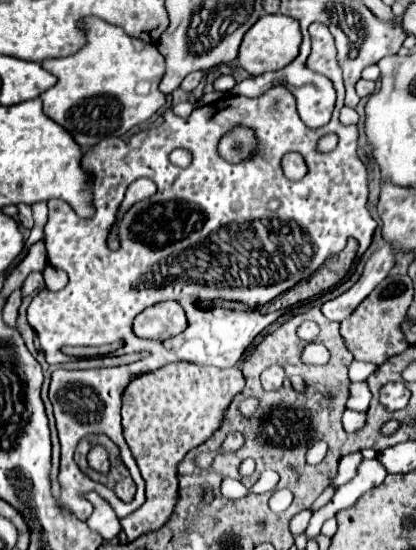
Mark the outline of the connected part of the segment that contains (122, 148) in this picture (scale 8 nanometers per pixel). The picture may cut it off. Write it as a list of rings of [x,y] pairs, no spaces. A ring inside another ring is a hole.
[[[322,23],[310,25],[310,37],[312,53],[306,59],[306,67],[314,73],[326,75],[338,93],[334,117],[328,125],[318,129],[304,125],[296,111],[296,97],[284,85],[276,85],[254,99],[226,95],[212,105],[194,109],[186,119],[168,111],[162,125],[136,133],[130,143],[124,143],[118,137],[106,137],[102,143],[84,153],[82,169],[94,175],[94,217],[78,217],[72,205],[66,201],[48,201],[50,213],[44,227],[48,263],[68,273],[68,285],[60,291],[50,291],[44,287],[28,307],[28,323],[36,331],[42,349],[120,341],[126,343],[130,353],[150,351],[150,355],[138,363],[122,367],[88,371],[60,369],[52,373],[50,401],[62,445],[58,505],[76,515],[80,521],[86,521],[92,515],[92,505],[84,499],[86,491],[96,491],[106,503],[110,503],[120,519],[128,517],[144,503],[144,479],[140,477],[134,455],[124,441],[120,423],[120,397],[124,387],[134,377],[178,361],[234,367],[254,337],[280,317],[280,313],[260,313],[258,309],[262,305],[272,301],[282,291],[294,287],[300,279],[310,277],[328,257],[346,247],[348,237],[374,237],[378,223],[372,219],[366,207],[368,169],[358,157],[358,129],[344,127],[338,121],[338,113],[344,105],[344,85],[340,67],[336,63],[334,39]],[[241,124],[258,131],[259,155],[254,157],[254,161],[230,165],[218,157],[218,139],[224,131]],[[326,133],[338,135],[338,147],[330,153],[318,153],[316,143]],[[178,147],[194,153],[194,163],[188,169],[174,167],[168,161],[168,155]],[[288,151],[302,153],[306,165],[310,167],[308,175],[300,181],[288,181],[282,175],[280,159]],[[140,177],[148,177],[158,185],[156,195],[132,205],[124,217],[118,217],[126,187]],[[274,219],[282,223],[282,229],[286,231],[284,235],[290,239],[252,239],[252,233],[258,229],[256,223],[250,225],[252,221]],[[112,227],[116,227],[120,241],[116,251],[112,251],[106,243],[106,235],[110,235]],[[228,267],[234,269],[228,273],[228,277],[232,277],[234,285],[240,287],[220,285],[224,283]],[[282,267],[290,267],[288,273],[282,273]],[[162,299],[176,299],[184,307],[188,317],[186,331],[166,341],[146,341],[136,337],[130,331],[132,317],[146,307],[160,303]],[[217,299],[239,301],[251,309],[230,311],[223,306],[218,307],[215,304]],[[199,301],[211,301],[213,305],[208,309],[200,309]],[[98,433],[108,435],[120,447],[122,461],[132,471],[132,479],[138,489],[132,503],[122,503],[110,489],[86,477],[74,463],[78,441],[86,435]]]

